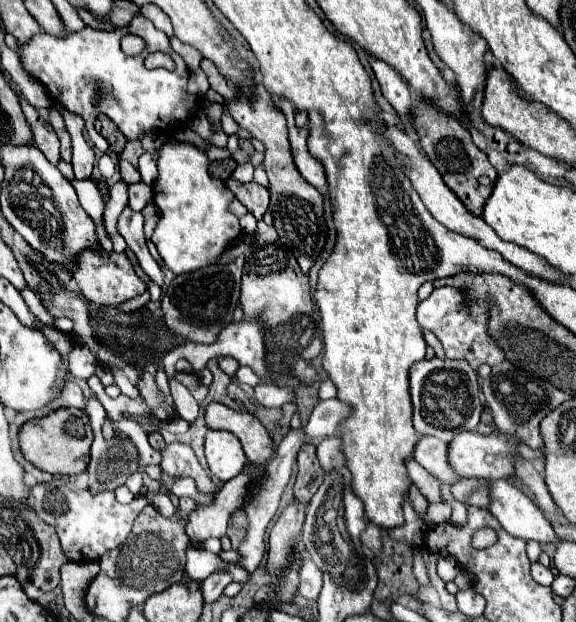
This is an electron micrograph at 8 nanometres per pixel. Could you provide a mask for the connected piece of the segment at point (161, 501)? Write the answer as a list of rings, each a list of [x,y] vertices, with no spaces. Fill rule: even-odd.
[[[160,491],[155,492],[153,506],[166,517],[171,517],[176,510],[169,495]]]

